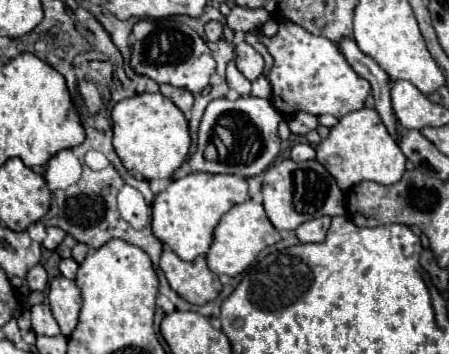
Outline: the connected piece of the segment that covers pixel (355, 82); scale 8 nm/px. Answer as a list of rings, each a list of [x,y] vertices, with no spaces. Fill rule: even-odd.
[[[285,19],[277,23],[277,33],[271,37],[267,37],[261,27],[253,29],[251,33],[257,35],[257,39],[273,57],[273,67],[267,73],[267,81],[273,89],[271,103],[281,115],[291,117],[299,111],[305,111],[317,117],[329,113],[339,119],[363,107],[371,93],[371,85],[351,69],[333,41],[313,35],[297,23],[289,23]]]

